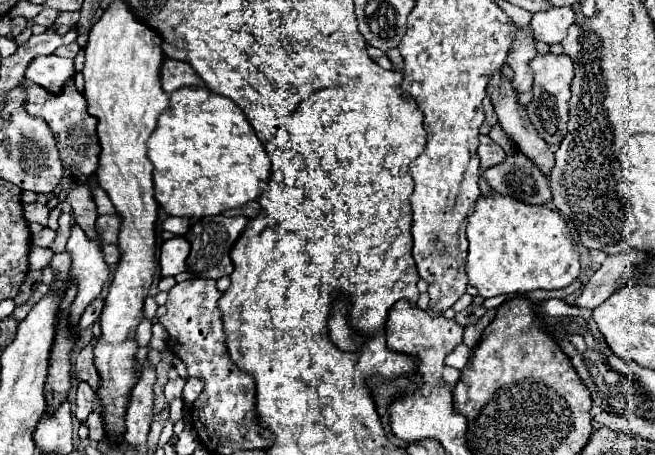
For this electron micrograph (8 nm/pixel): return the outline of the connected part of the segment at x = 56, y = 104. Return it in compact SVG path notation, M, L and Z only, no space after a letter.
M22 79L22 85L28 93L26 105L24 105L28 115L44 119L46 125L52 129L64 171L70 173L70 177L62 175L62 179L60 179L60 187L62 187L60 201L64 201L64 197L68 195L68 191L72 187L72 179L76 179L76 177L90 179L98 169L98 157L100 157L100 143L98 143L98 135L96 135L98 119L88 113L88 101L82 93L78 93L74 79L66 81L62 85L60 93L50 93L48 89L44 89L44 87L40 87L38 83L32 83L32 81L28 81L28 85L26 85L26 79Z

